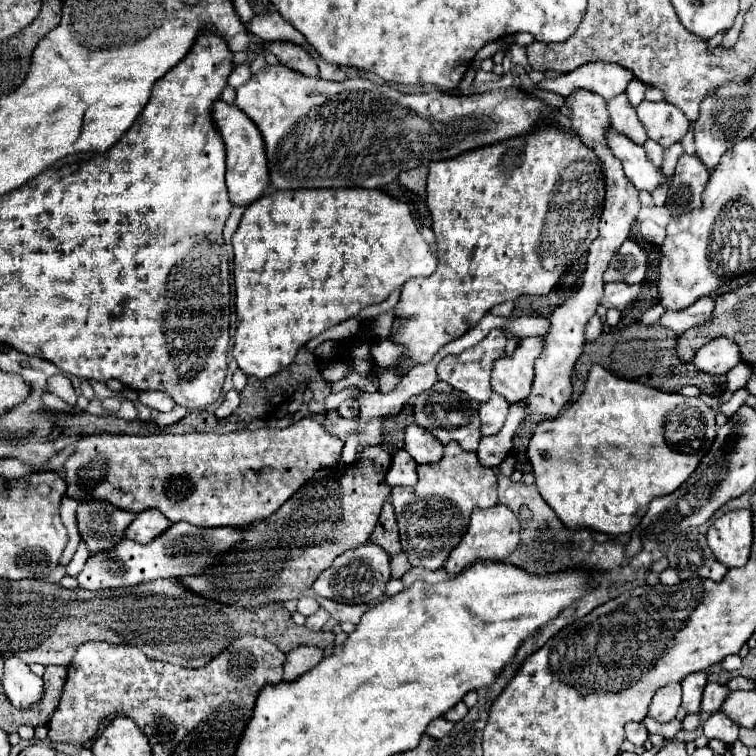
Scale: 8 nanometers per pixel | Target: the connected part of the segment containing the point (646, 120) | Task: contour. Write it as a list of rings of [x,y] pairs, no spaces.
[[[642,101],[636,111],[648,137],[660,143],[662,147],[670,147],[672,143],[680,141],[690,127],[686,115],[666,101]]]

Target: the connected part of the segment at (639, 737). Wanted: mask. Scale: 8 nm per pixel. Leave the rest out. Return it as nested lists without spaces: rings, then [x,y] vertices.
[[[628,723],[626,725],[626,737],[632,745],[644,747],[644,743],[648,741],[648,731],[646,731],[644,723]]]

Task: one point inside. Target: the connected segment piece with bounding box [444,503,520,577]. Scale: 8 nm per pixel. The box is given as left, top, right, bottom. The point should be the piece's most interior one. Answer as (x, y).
(493, 534)

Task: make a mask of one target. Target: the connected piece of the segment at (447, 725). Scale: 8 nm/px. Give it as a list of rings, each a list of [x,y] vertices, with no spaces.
[[[438,717],[438,719],[434,719],[430,725],[428,725],[428,729],[426,729],[426,735],[430,735],[430,737],[434,737],[434,739],[442,739],[450,729],[454,727],[454,723],[450,723],[450,721],[446,721],[444,717]]]

